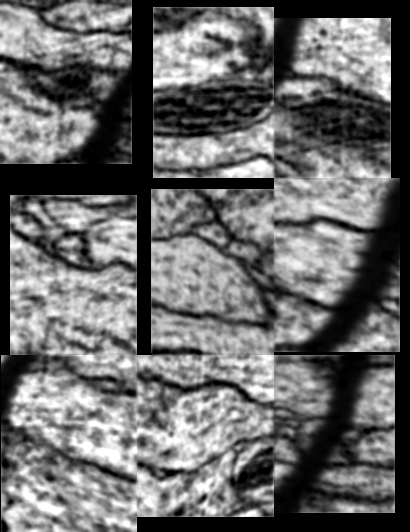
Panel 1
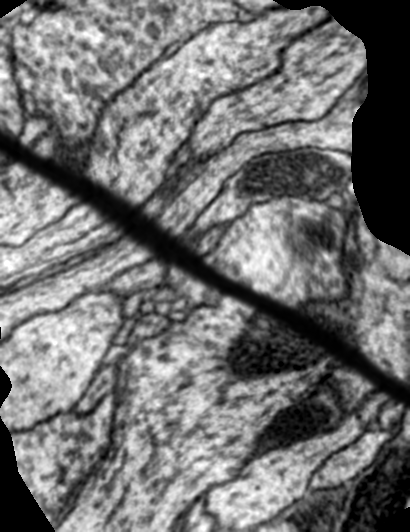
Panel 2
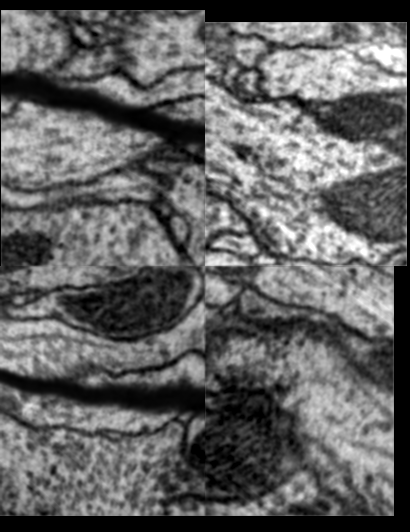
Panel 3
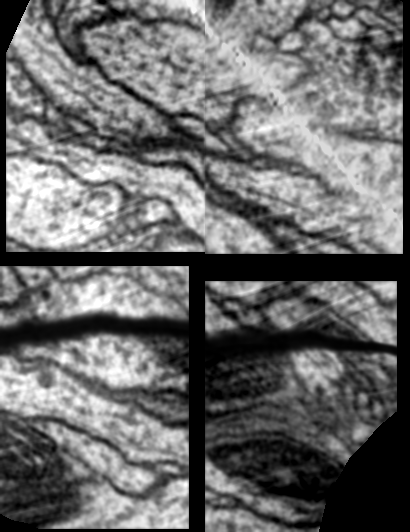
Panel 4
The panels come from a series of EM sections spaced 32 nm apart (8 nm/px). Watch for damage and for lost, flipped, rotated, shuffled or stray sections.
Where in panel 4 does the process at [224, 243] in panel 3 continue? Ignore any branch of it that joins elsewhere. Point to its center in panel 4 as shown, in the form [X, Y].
[32, 275]

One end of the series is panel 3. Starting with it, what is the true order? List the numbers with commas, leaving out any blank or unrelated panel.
3, 2, 1, 4

